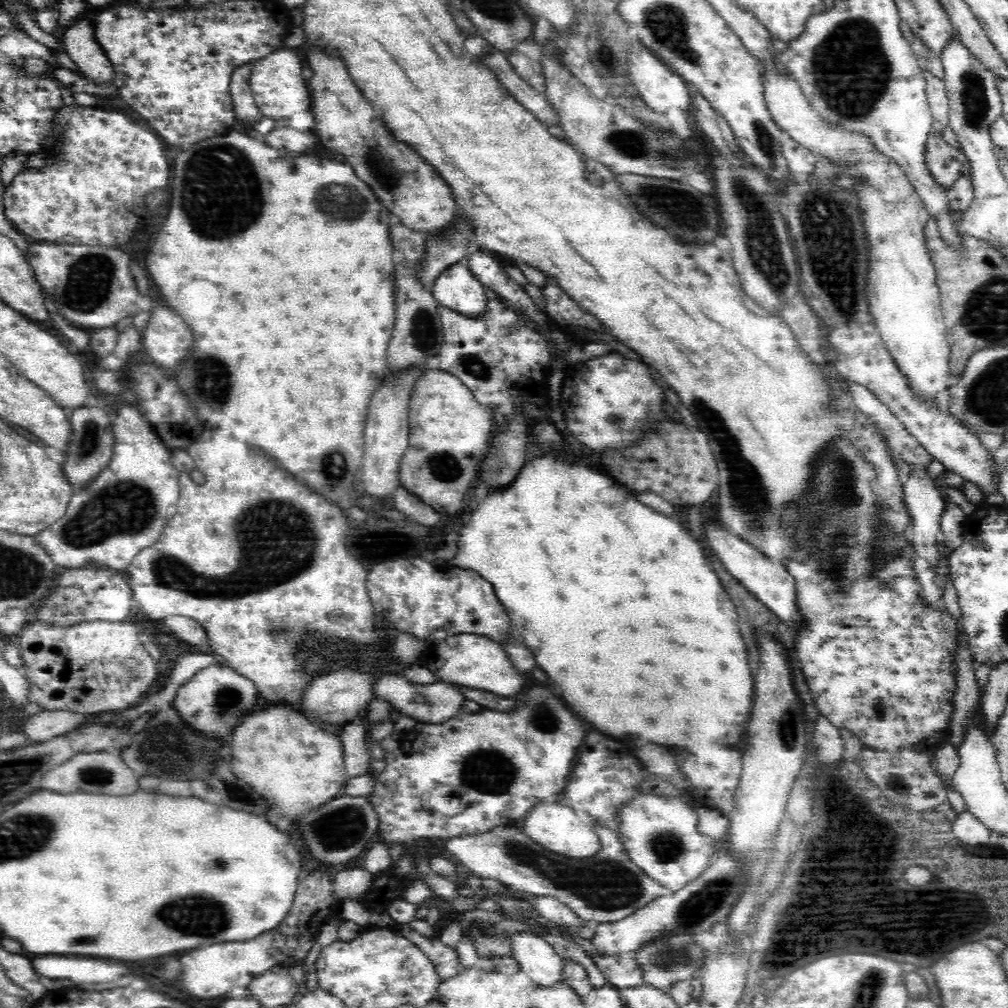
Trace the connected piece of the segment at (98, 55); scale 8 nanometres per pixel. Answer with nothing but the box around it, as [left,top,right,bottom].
[62,18,114,83]

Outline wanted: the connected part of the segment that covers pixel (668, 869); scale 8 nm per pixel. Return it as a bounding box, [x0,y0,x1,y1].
[616,794,717,890]

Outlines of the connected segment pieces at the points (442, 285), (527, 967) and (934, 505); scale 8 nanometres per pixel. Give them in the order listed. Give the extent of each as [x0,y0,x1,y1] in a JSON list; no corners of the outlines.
[[432,261,489,320],[511,932,564,986],[904,467,949,567]]

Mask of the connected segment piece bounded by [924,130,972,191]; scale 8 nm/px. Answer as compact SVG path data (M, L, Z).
M934 130L927 134L924 146L924 164L927 172L935 180L935 184L940 185L946 191L960 176L970 178L972 163L968 156L962 152L962 149L954 148L944 142L942 133Z

